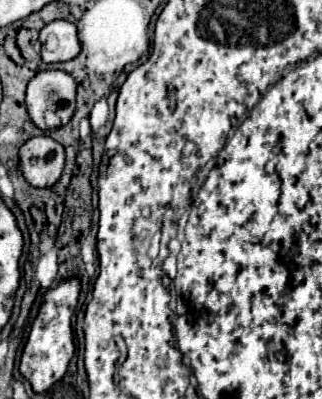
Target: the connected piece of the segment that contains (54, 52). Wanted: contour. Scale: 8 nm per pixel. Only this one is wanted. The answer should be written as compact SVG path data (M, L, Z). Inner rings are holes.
M51 21L47 23L41 33L41 57L45 63L59 63L77 57L81 51L77 39L77 27L71 21Z

